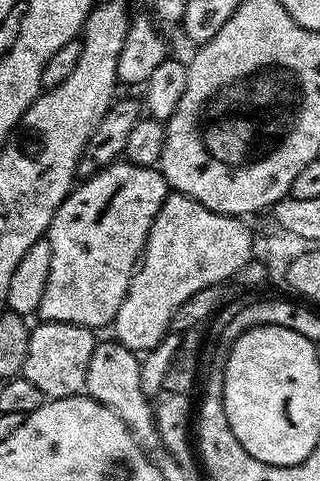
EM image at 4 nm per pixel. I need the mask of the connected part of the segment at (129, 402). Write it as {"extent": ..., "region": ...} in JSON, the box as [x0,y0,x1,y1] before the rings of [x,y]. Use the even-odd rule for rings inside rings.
{"extent":[84,341,160,449],"region":[[[115,341],[97,342],[94,353],[90,357],[90,365],[86,369],[84,382],[87,394],[106,405],[132,430],[132,435],[141,447],[154,449],[160,447],[160,432],[156,429],[154,407],[144,396],[144,383],[140,380],[140,363],[137,352],[126,349],[126,345]]]}

